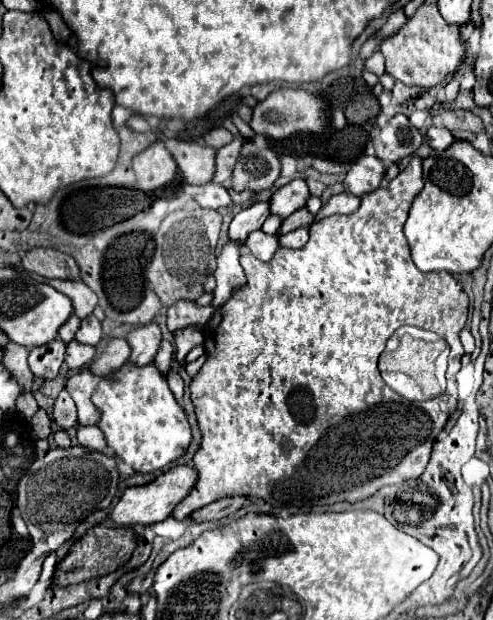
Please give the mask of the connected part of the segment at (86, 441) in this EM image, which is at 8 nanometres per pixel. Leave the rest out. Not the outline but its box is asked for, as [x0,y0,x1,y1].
[77,426,105,450]

